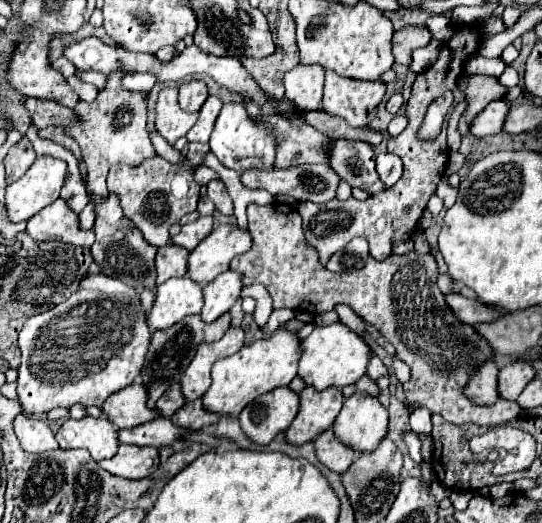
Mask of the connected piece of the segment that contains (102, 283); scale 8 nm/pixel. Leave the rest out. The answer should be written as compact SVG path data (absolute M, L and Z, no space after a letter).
M86 275L78 291L64 303L30 317L18 337L22 361L18 371L18 403L22 413L40 415L54 407L70 407L80 403L102 405L110 393L116 393L130 385L144 365L144 355L150 343L150 331L142 313L138 293L122 281L106 275Z

